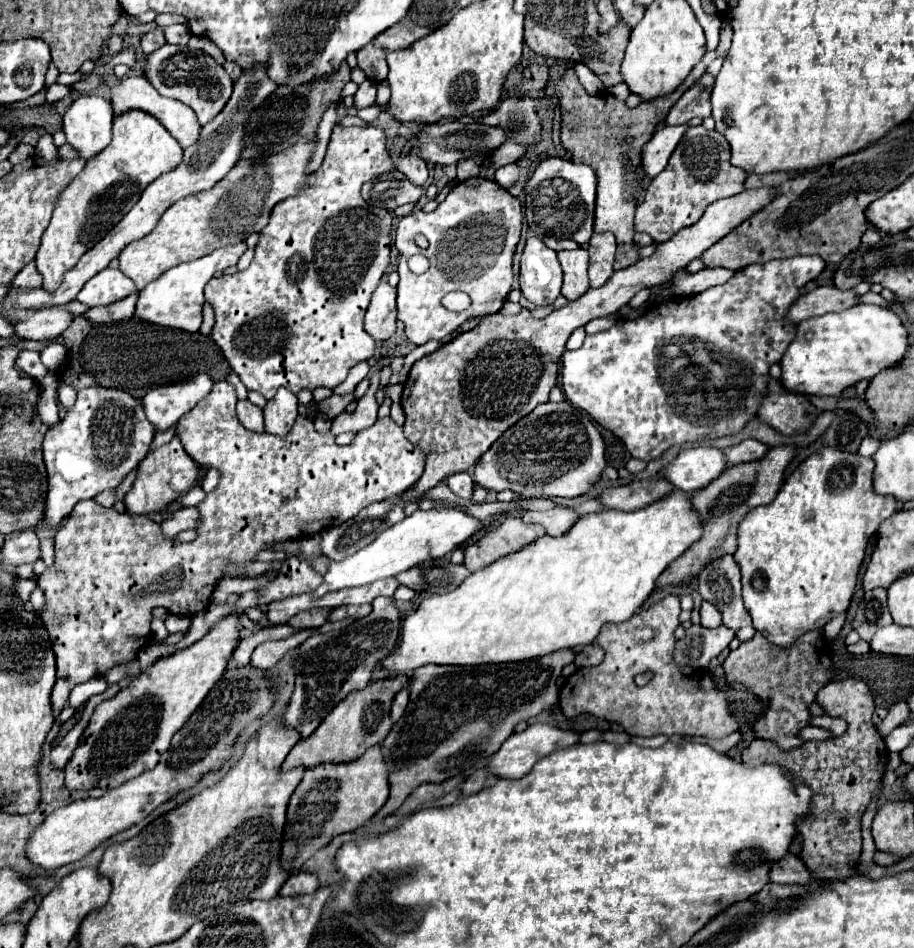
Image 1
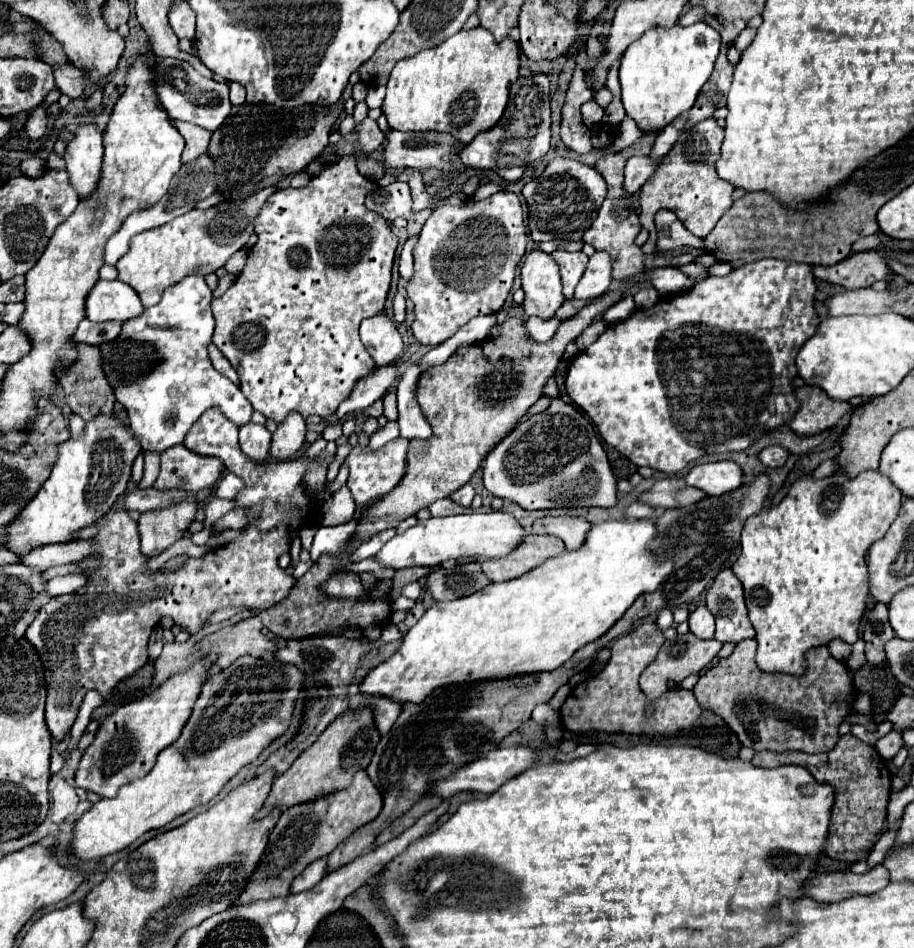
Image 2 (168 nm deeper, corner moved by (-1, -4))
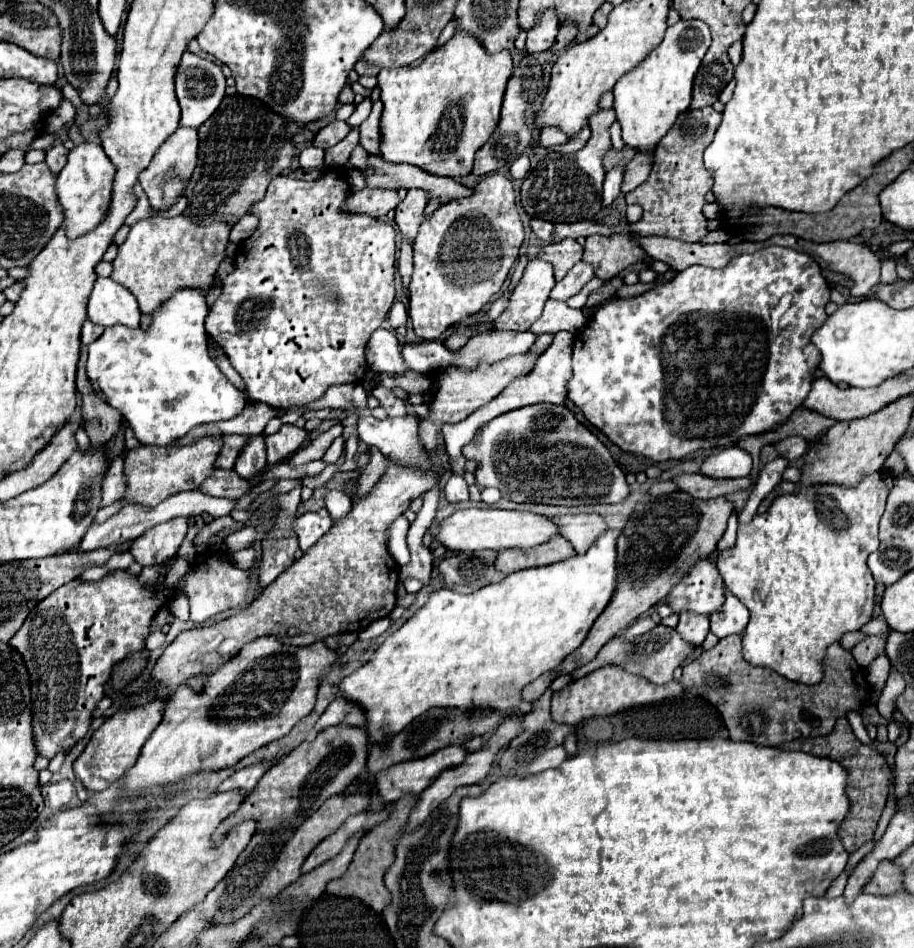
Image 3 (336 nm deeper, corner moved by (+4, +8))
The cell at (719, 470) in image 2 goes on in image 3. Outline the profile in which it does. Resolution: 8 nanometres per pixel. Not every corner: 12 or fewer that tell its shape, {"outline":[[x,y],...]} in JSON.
{"outline":[[730,446],[704,460],[700,474],[742,478],[752,470],[748,452]]}

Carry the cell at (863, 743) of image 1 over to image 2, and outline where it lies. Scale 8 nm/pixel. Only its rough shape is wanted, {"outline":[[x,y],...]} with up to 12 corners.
{"outline":[[841,736],[819,764],[835,786],[825,854],[865,860],[885,828],[891,774]]}

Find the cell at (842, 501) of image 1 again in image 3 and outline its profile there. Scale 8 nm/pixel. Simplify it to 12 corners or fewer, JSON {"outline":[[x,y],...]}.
{"outline":[[894,476],[816,484],[720,552],[744,660],[816,684],[872,618]]}

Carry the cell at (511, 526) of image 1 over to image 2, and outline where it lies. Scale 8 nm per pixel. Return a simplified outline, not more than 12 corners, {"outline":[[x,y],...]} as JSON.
{"outline":[[527,536],[505,558],[481,562],[493,582],[507,582],[565,552],[555,536]]}

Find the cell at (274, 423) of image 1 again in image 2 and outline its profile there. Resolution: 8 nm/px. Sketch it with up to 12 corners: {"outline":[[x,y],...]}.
{"outline":[[289,414],[277,426],[273,460],[297,456],[305,444],[305,420]]}

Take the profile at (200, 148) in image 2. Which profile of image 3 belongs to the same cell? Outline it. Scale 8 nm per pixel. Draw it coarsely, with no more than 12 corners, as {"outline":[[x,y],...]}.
{"outline":[[178,126],[156,152],[140,184],[162,210],[164,178],[190,178],[198,130]]}

